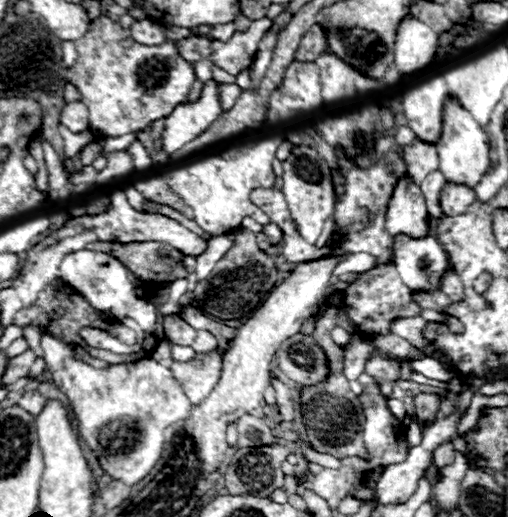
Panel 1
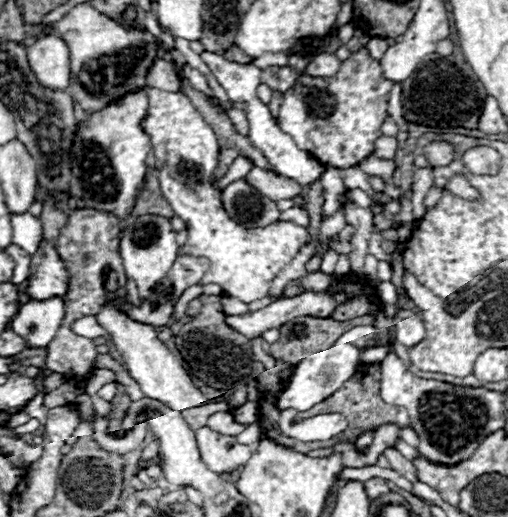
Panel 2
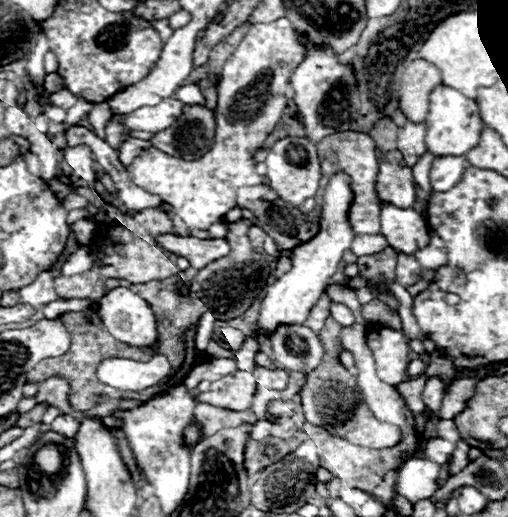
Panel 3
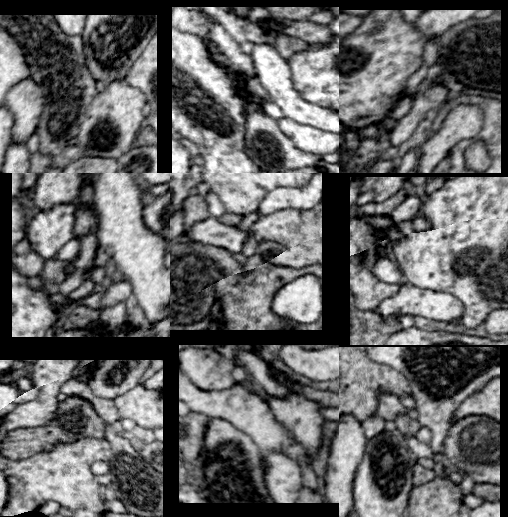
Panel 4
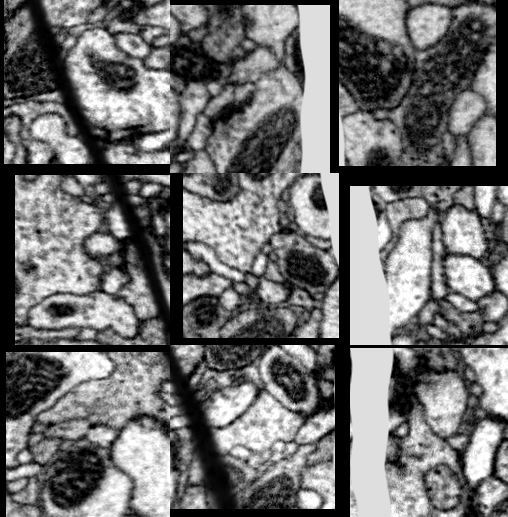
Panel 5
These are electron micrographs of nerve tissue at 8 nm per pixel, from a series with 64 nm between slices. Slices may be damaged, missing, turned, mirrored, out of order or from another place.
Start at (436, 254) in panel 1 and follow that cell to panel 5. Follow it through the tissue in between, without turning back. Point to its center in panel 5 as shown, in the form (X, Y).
(466, 275)

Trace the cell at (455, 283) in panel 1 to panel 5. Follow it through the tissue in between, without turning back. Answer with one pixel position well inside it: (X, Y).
(494, 307)

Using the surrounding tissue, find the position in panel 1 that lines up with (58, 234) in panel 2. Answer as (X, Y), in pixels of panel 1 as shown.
(391, 158)

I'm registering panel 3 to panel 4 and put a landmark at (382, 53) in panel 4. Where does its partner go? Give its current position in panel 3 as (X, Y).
(78, 29)

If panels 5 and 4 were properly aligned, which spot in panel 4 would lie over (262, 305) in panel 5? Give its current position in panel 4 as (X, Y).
(207, 243)

